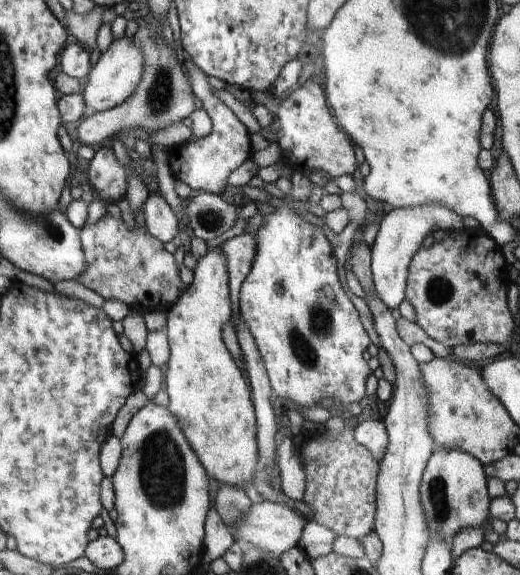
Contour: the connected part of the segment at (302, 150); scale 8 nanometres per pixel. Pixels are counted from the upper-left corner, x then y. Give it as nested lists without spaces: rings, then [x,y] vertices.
[[[324,80],[307,81],[303,87],[293,89],[293,93],[279,105],[277,116],[281,126],[281,158],[291,173],[301,173],[309,178],[313,173],[322,172],[332,180],[359,173],[364,159],[359,145],[351,140],[337,123],[327,99]]]

